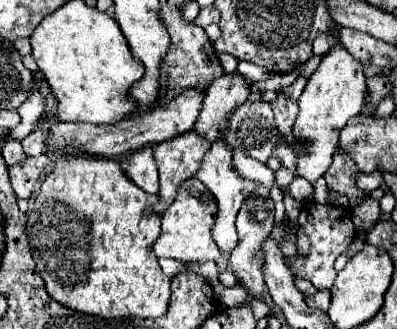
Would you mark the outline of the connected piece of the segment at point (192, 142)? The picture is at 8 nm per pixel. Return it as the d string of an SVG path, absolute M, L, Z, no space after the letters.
M194 130L154 146L154 160L160 174L160 200L158 204L150 206L146 214L162 214L174 202L180 182L196 176L202 166L202 158L208 150L210 142L200 138Z

